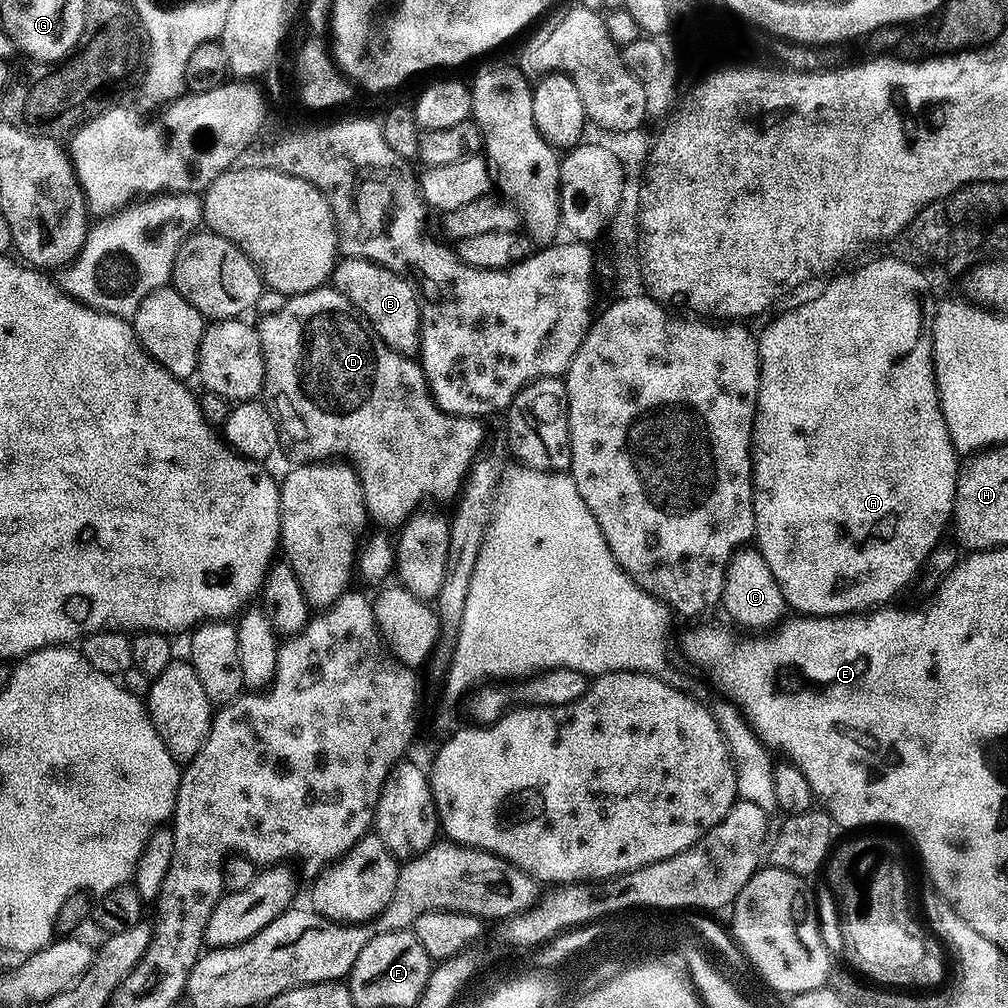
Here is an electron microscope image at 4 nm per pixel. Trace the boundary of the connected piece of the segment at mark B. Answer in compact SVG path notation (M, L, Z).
M344 258L337 263L334 287L364 315L395 352L412 354L420 346L420 297L411 279L370 260Z

